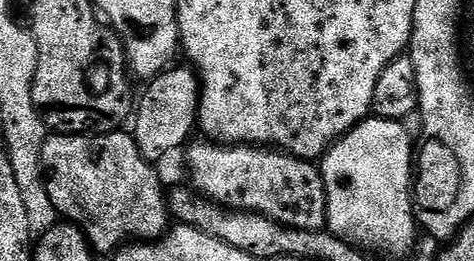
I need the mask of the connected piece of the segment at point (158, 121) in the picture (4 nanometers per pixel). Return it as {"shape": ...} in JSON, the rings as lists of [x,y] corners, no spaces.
{"shape":[[[188,65],[170,66],[154,77],[145,92],[140,92],[139,102],[135,107],[135,118],[132,120],[131,134],[139,145],[143,157],[158,161],[172,151],[180,152],[190,142],[193,127],[198,126],[201,109],[201,80],[196,71]]]}

